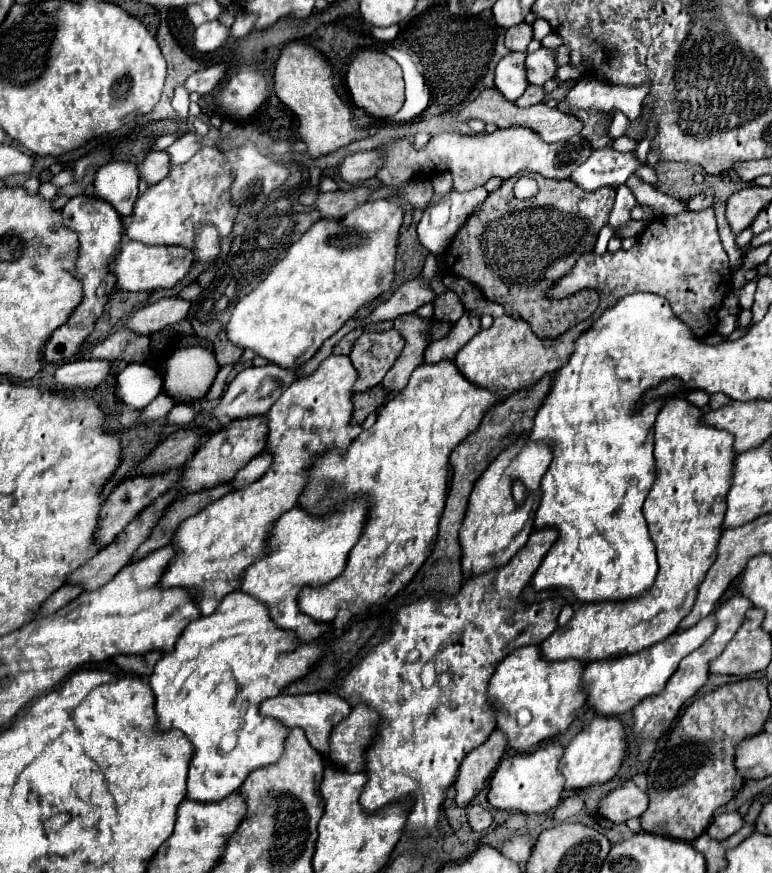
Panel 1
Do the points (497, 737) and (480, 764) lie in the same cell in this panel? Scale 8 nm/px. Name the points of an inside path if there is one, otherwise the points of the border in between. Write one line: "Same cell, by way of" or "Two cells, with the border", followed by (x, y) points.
Same cell, by way of (485, 751)

